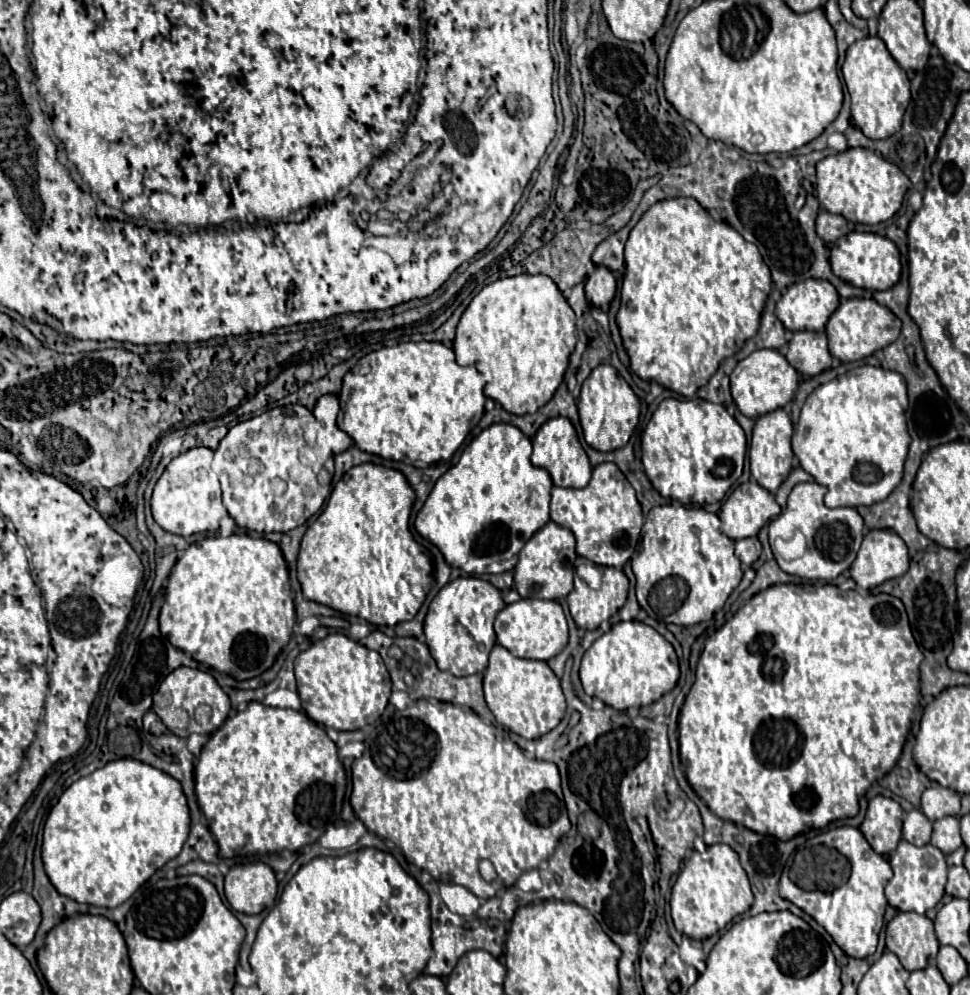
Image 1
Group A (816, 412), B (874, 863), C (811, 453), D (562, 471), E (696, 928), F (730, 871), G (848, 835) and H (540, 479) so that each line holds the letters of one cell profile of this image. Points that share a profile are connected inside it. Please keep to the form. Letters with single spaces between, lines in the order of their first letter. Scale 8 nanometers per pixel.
A C
B G
D
E F
H

